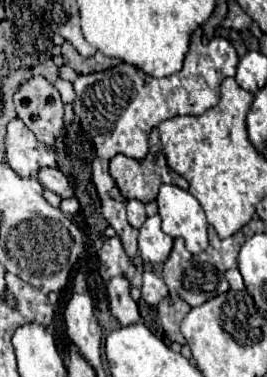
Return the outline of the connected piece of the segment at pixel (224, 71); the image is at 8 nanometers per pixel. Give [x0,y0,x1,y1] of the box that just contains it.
[75,29,239,261]

